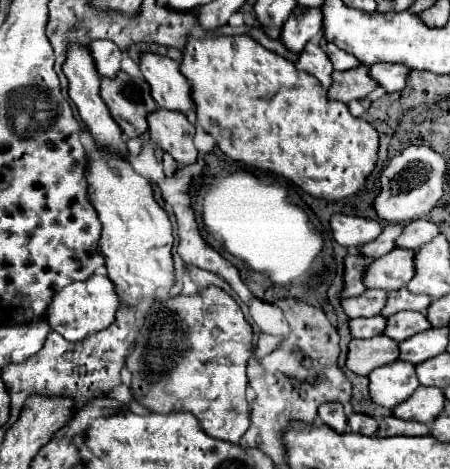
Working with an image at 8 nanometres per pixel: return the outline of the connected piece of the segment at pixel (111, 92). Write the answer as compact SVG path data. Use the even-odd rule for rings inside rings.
M118 72L114 80L102 78L100 96L128 138L142 136L148 130L148 114L158 108L150 96L148 82L124 72Z

